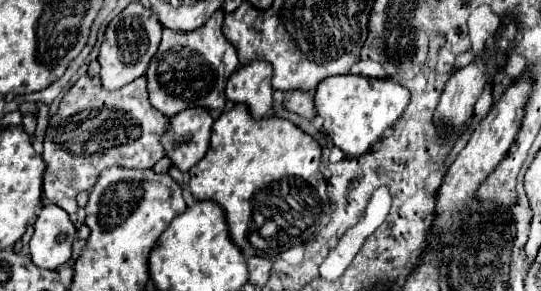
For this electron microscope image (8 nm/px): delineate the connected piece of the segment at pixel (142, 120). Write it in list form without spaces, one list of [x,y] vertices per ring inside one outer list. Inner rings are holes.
[[[87,73],[81,75],[61,99],[57,113],[49,119],[49,127],[45,131],[45,143],[43,143],[43,159],[47,163],[47,171],[43,177],[45,199],[65,209],[71,217],[75,217],[77,193],[91,189],[103,169],[113,167],[113,165],[129,167],[129,169],[133,167],[145,169],[145,167],[153,167],[159,159],[163,159],[165,149],[161,145],[161,137],[167,133],[167,129],[169,129],[169,117],[165,117],[163,113],[157,113],[157,109],[151,109],[149,105],[145,75],[117,91],[101,89],[99,77],[89,77]]]

